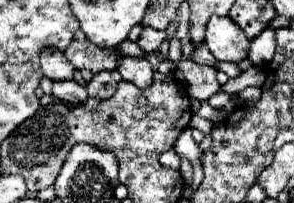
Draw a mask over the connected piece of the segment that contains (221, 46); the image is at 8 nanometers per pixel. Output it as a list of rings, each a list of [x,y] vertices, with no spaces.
[[[212,16],[206,24],[206,38],[210,52],[216,60],[238,64],[248,56],[250,40],[244,36],[242,28],[234,24],[228,16]]]

